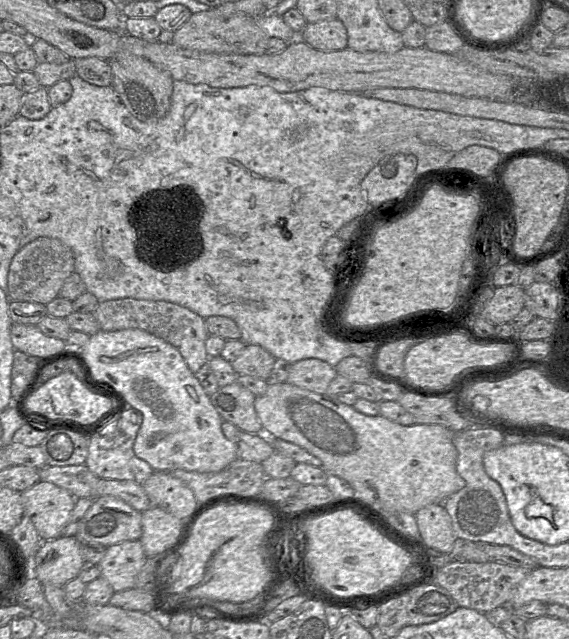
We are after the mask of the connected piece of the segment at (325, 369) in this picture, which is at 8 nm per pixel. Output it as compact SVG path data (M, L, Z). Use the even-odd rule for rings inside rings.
M309 358L291 364L287 382L324 395L330 382L337 374L335 367L327 362Z

